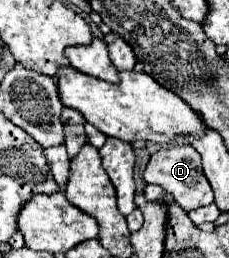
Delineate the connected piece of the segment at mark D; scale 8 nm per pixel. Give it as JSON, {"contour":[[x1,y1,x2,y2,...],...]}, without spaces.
{"contour":[[173,145,171,149,161,149,155,155,151,155,143,177,145,177,145,183,163,187,163,191,169,197,173,197,173,201,187,213,191,209,213,203,213,189,209,187,209,181,203,175,201,157,197,155,197,151,191,145]]}

